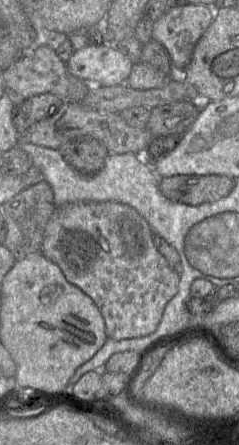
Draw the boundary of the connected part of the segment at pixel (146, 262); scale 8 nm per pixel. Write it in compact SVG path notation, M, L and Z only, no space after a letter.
M75 202L55 209L44 230L41 253L61 269L68 282L94 301L104 318L108 339L141 338L157 329L167 303L179 286L179 274L157 251L153 236L148 222L127 204Z

